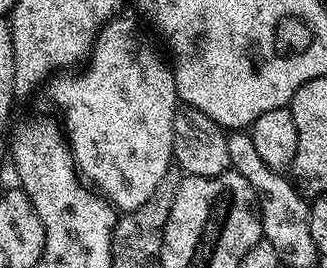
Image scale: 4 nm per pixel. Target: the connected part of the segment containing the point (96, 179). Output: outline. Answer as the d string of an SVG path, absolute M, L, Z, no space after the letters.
M114 17L102 27L97 39L93 42L93 52L90 53L87 62L76 73L57 73L48 80L49 99L55 106L61 107L61 111L65 114L63 118L63 132L69 144L69 150L73 152L73 162L80 174L90 179L92 186L104 198L113 204L118 212L124 213L139 209L139 205L143 205L143 201L147 201L147 197L151 197L151 193L155 193L159 181L163 181L163 173L167 173L174 166L172 151L172 129L175 124L175 117L179 110L179 100L177 98L177 90L175 89L175 81L173 80L173 68L168 62L165 63L157 56L155 48L149 44L149 39L132 23L129 19L121 19L122 17Z

